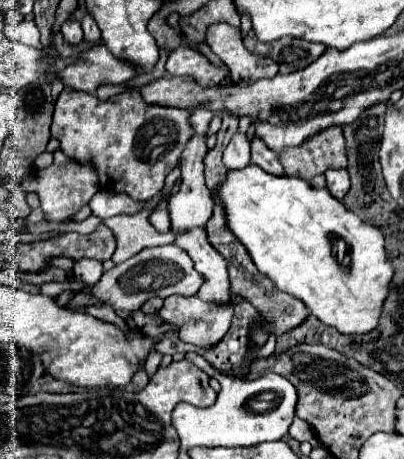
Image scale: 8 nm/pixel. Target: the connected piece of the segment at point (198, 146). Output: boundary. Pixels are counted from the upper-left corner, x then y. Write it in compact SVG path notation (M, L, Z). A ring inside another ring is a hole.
M191 109L189 115L189 125L193 129L193 137L191 141L185 145L181 159L179 159L179 169L181 169L181 187L175 195L169 197L169 217L171 217L171 229L173 231L189 231L193 227L205 227L205 223L209 221L215 201L211 197L211 191L205 185L205 177L203 177L203 159L207 155L207 131L209 131L209 121L211 121L213 113L209 113L209 109Z

